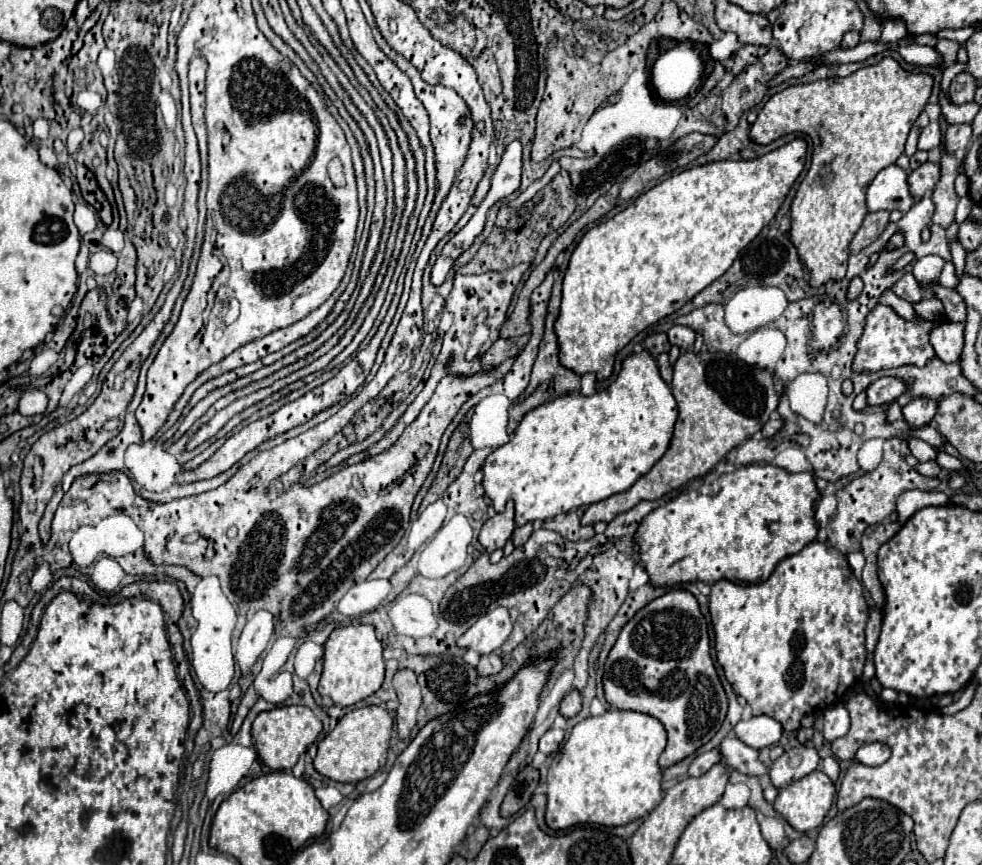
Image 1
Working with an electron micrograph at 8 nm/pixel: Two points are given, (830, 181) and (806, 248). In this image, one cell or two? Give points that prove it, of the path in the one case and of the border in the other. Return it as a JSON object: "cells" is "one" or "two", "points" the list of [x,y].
{"cells":"one","points":[[814,243]]}

